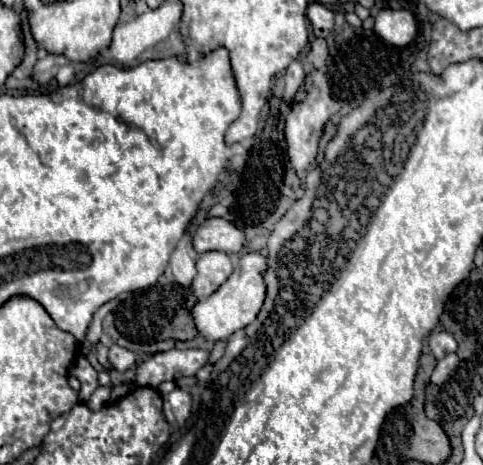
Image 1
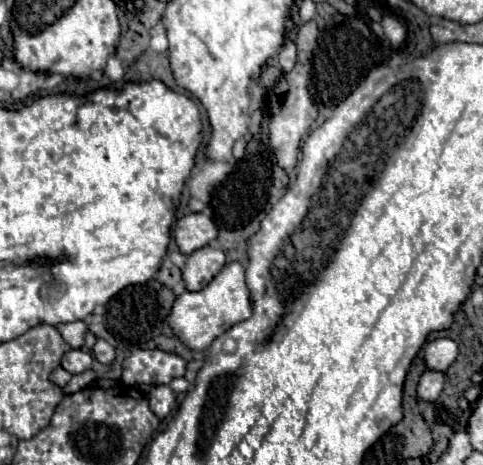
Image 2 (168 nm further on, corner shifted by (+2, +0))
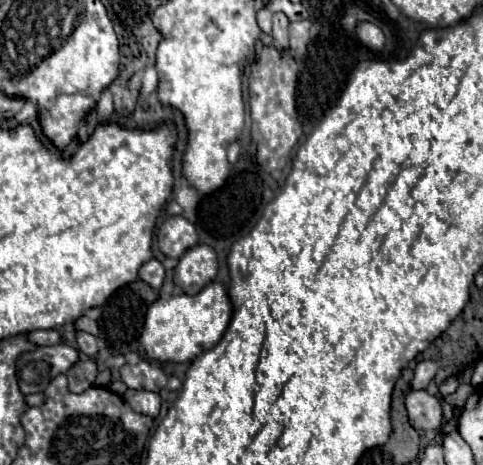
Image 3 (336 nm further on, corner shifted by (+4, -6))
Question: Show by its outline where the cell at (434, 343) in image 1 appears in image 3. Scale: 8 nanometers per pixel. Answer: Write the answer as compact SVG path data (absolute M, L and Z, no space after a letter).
M431 360L419 362L417 368L415 368L415 376L413 376L411 388L413 390L425 390L429 386L429 382L433 380L435 372L437 372L437 364L435 362L431 362Z

